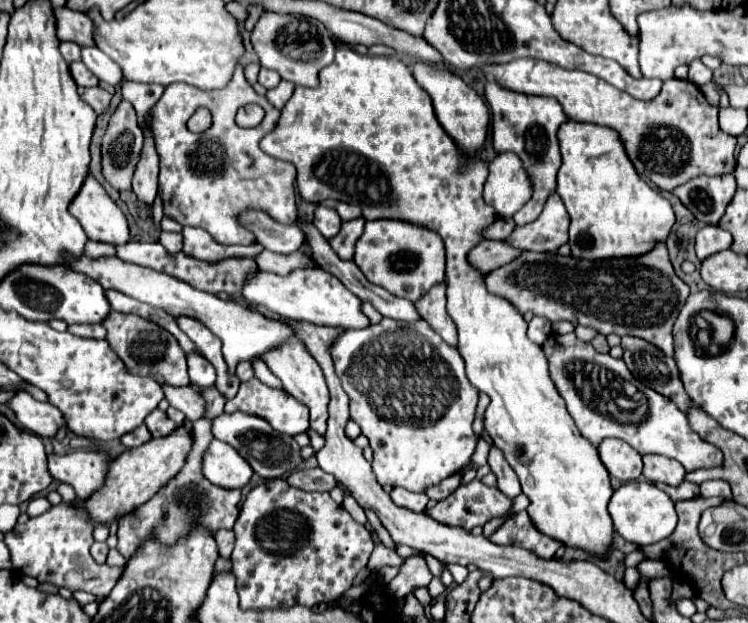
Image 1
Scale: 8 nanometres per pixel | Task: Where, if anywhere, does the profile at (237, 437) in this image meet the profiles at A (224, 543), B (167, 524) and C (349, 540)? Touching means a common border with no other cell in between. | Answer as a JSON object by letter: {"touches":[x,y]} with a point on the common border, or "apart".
{"A":"apart","B":{"touches":[211,423]},"C":{"touches":[275,478]}}

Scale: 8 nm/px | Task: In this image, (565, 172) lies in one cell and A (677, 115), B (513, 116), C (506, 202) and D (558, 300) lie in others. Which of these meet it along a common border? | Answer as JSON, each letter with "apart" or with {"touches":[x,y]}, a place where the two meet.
{"A":{"touches":[624,150]},"B":{"touches":[560,154]},"C":"apart","D":{"touches":[616,257]}}

